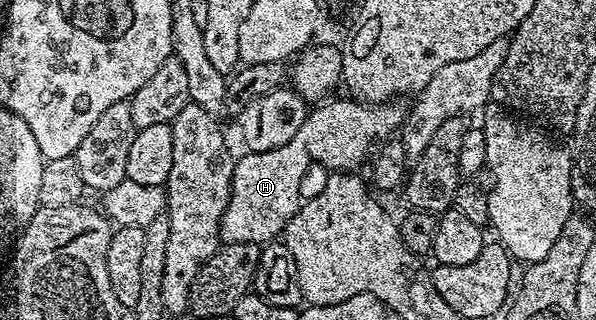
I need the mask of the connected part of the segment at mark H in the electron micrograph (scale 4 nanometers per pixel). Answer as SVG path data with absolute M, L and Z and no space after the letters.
M343 96L340 102L331 102L332 100L324 101L322 104L316 105L314 109L308 113L305 124L301 124L301 128L297 128L296 134L293 135L293 140L289 140L286 144L281 144L281 148L273 148L269 152L257 152L252 154L250 152L244 153L244 158L241 157L236 161L235 167L233 168L233 180L231 181L231 191L229 192L229 204L225 208L225 216L221 220L219 225L219 236L223 242L229 244L257 244L262 247L264 244L276 241L282 235L283 229L289 224L289 220L293 220L293 216L298 212L301 205L301 197L299 198L299 189L303 186L303 177L307 174L307 169L316 162L319 166L328 166L328 171L331 172L355 172L360 168L359 165L363 161L368 161L369 155L372 153L373 145L371 146L371 138L379 138L378 140L387 140L392 137L391 134L400 129L403 125L405 117L405 106L404 103L399 100L392 100L390 102L376 102L374 104L369 102L356 102L350 97Z

